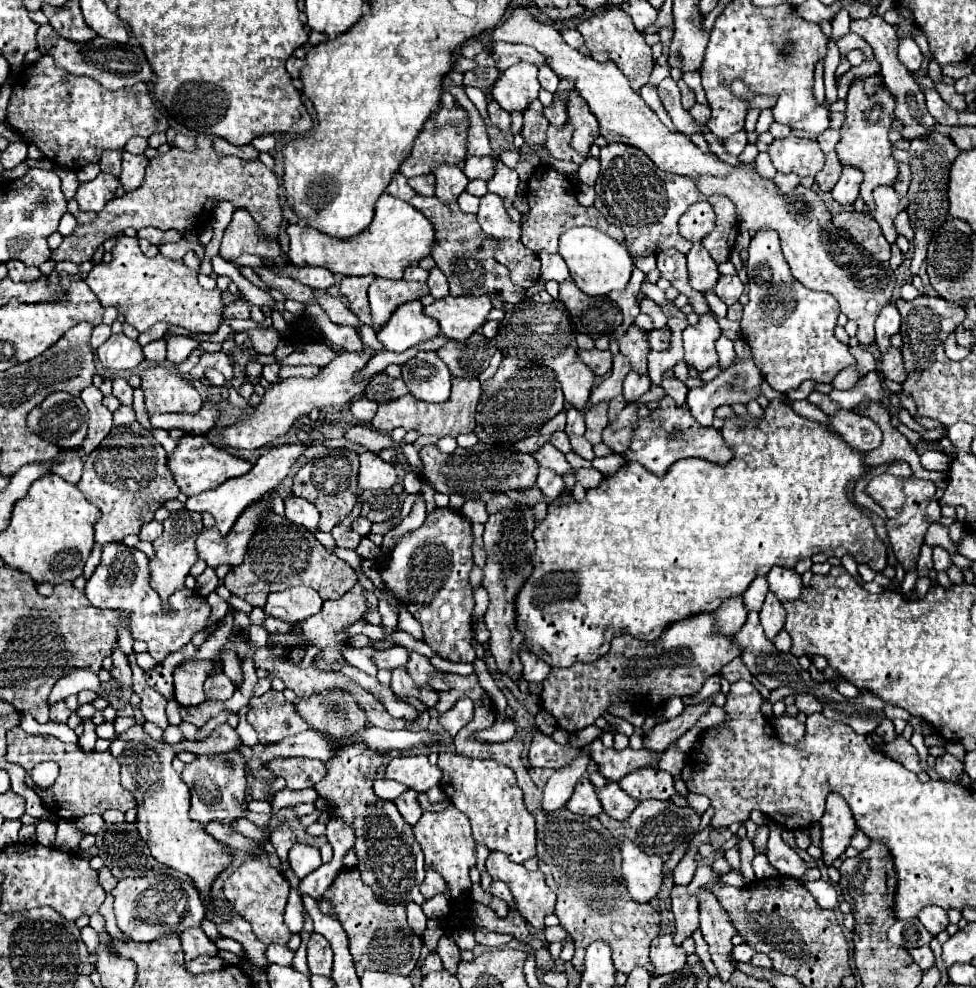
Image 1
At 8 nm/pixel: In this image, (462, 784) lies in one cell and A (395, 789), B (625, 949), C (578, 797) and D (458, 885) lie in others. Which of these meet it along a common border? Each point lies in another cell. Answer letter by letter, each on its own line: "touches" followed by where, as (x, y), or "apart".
A: apart
B: touches (522, 794)
C: apart
D: touches (468, 820)

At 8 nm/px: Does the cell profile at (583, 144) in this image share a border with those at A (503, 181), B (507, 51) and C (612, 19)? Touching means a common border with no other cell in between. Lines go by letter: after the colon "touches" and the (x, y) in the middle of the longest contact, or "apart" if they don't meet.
A: apart
B: apart
C: apart

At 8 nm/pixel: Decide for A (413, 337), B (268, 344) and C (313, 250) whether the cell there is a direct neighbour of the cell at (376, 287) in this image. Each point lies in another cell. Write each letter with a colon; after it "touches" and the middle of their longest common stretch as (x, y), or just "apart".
A: touches (394, 311)
B: apart
C: touches (389, 278)

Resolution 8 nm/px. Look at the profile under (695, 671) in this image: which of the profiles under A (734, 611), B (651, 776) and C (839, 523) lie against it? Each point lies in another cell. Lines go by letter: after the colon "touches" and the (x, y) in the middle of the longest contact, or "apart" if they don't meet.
A: touches (715, 630)
B: apart
C: touches (667, 628)

